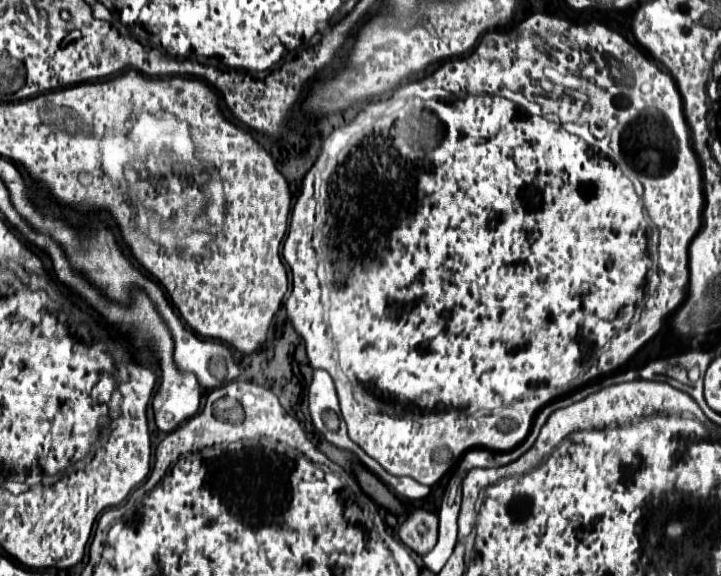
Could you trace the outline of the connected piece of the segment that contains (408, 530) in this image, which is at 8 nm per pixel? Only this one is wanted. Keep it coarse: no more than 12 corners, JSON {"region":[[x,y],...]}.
{"region":[[411,510],[399,528],[407,548],[425,556],[437,542],[437,516]]}

